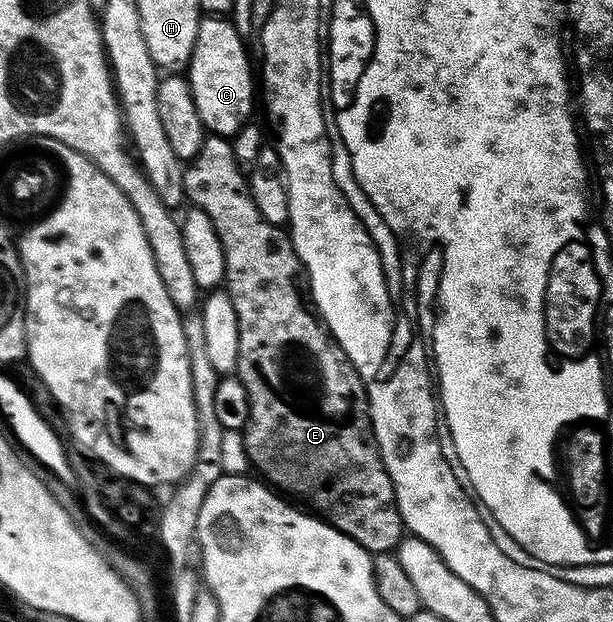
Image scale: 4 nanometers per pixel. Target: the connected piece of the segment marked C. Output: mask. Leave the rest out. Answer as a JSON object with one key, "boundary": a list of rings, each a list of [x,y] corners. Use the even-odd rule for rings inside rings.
{"boundary":[[[201,18],[192,60],[186,68],[186,78],[205,132],[231,137],[253,118],[254,67],[248,64],[248,51],[244,47],[247,47],[245,40],[241,39],[240,30],[231,18]]]}

